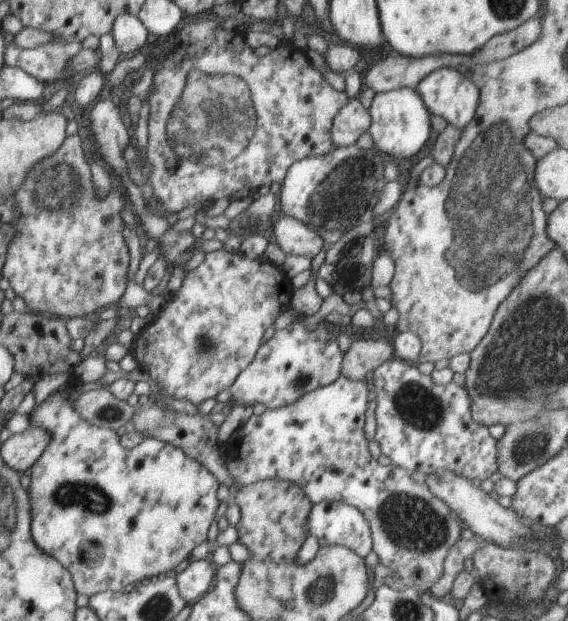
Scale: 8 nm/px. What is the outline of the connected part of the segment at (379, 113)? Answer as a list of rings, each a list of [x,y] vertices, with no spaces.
[[[410,87],[376,94],[369,108],[369,113],[371,122],[368,133],[373,138],[373,148],[395,162],[418,154],[430,138],[430,132],[432,132],[431,114],[419,93]]]

